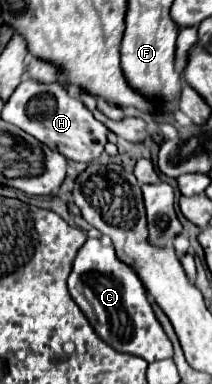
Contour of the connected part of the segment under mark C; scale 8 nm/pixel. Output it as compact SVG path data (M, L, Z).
M87 238L73 260L67 284L71 298L91 322L95 334L111 348L139 356L147 362L173 356L173 346L147 302L147 292L139 282L139 276L127 264L117 260L113 246L107 248L99 238Z

